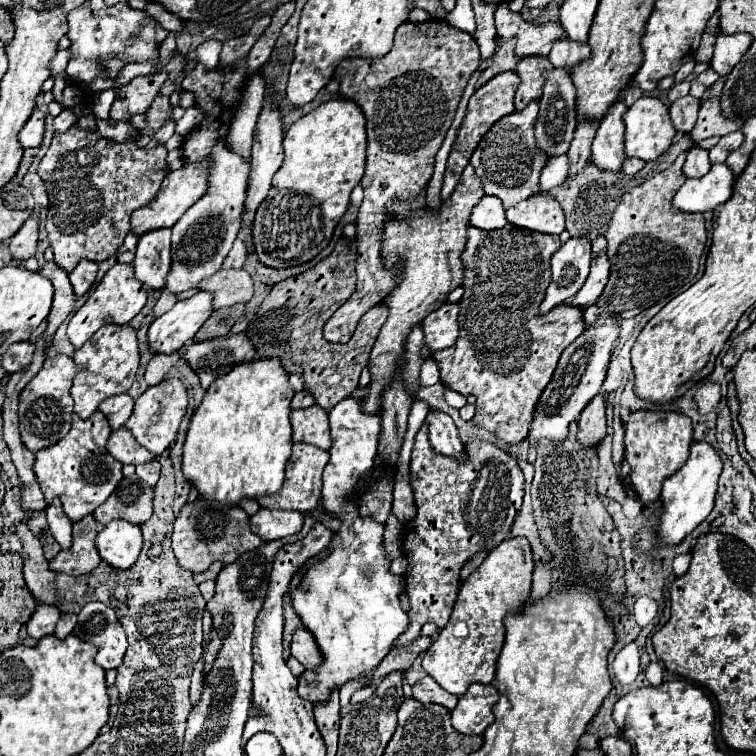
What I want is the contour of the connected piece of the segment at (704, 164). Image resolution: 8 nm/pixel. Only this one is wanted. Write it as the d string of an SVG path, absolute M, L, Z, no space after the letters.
M693 145L687 153L687 161L683 165L683 173L687 177L703 177L707 175L711 169L711 161L709 161L709 153L697 145Z

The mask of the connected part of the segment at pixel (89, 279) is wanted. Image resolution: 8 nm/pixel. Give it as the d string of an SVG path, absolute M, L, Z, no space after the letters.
M81 259L79 265L69 273L69 279L71 279L71 285L73 285L73 291L77 297L85 295L91 285L95 283L95 277L97 277L97 263L95 261L89 261L89 259Z

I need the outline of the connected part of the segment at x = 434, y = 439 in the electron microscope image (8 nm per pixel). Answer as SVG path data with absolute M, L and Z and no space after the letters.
M431 411L425 419L429 423L429 441L437 453L461 459L465 445L459 439L459 431L453 419L441 411Z

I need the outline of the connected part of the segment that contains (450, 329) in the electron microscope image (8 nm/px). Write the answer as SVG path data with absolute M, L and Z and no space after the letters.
M445 303L441 309L433 311L423 321L423 335L425 335L425 347L433 351L449 349L457 341L459 333L459 305L457 303Z

